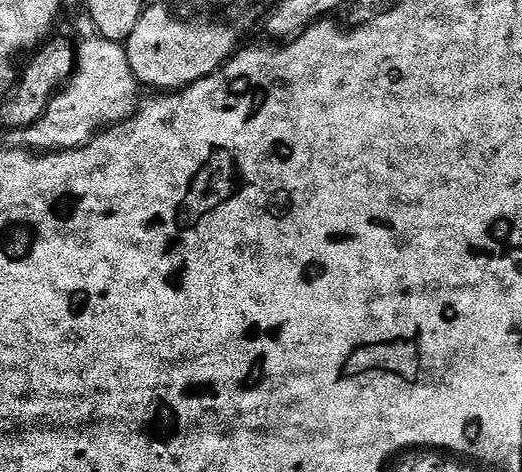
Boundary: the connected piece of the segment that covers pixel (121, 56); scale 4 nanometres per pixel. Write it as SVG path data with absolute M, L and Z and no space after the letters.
M82 19L82 22L78 25L78 33L82 38L77 38L76 41L76 52L78 54L78 64L74 66L74 76L54 94L54 99L50 105L44 111L44 115L36 123L32 123L26 129L17 130L16 137L18 137L17 144L25 147L31 151L57 151L60 149L78 149L82 145L87 145L98 133L102 132L103 129L109 129L111 125L121 125L122 122L126 121L129 117L134 116L134 112L138 110L140 104L140 86L136 75L132 71L132 63L128 63L128 55L126 54L125 44L121 41L113 41L112 39L106 39L104 35L100 35L100 31L92 24L89 19Z

